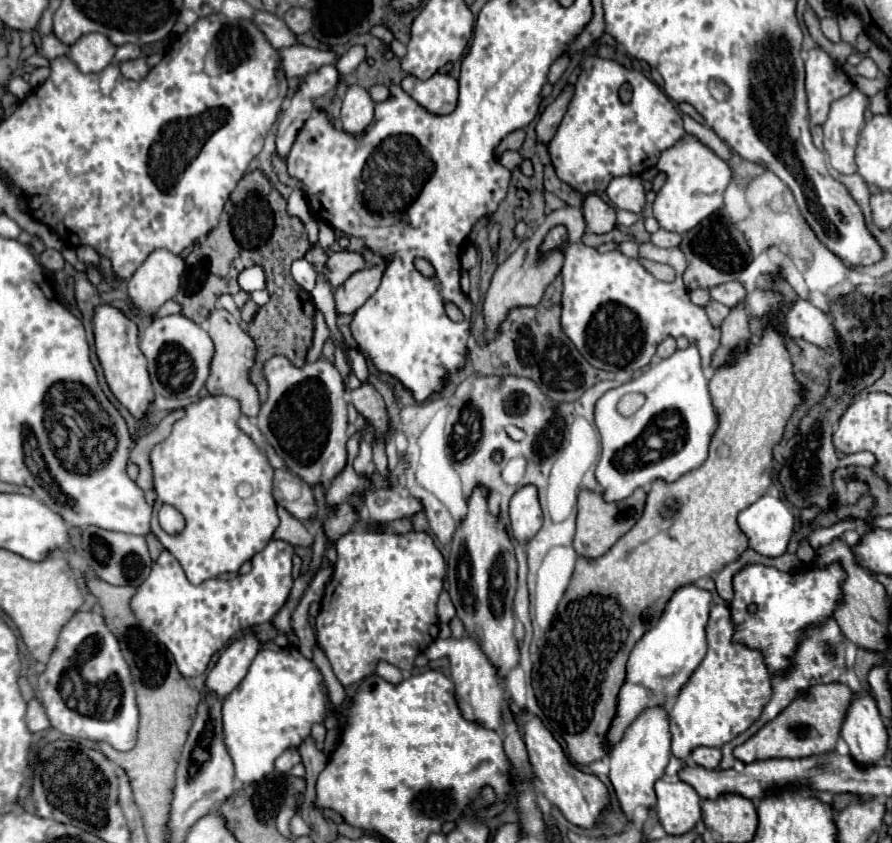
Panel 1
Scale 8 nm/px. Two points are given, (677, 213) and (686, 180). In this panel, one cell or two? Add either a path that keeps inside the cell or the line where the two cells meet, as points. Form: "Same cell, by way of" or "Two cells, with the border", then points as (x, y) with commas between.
Same cell, by way of (679, 213)

